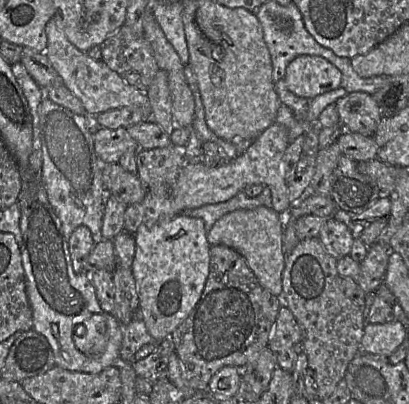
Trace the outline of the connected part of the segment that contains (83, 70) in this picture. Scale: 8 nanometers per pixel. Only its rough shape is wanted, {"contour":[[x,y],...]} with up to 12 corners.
{"contour":[[53,18],[46,57],[87,116],[151,110],[145,92],[76,48]]}

